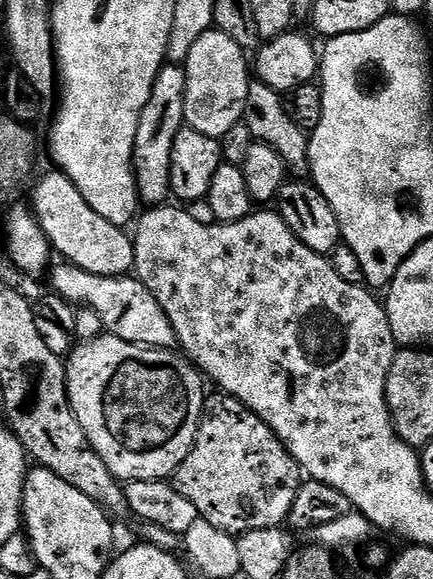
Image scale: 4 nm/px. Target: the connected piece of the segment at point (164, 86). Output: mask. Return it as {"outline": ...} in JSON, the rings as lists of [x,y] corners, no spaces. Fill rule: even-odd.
{"outline":[[[167,63],[155,78],[151,93],[140,120],[136,126],[134,139],[134,178],[138,183],[138,199],[146,206],[162,206],[170,196],[170,171],[172,170],[172,142],[182,127],[184,98],[186,97],[186,69],[177,64]]]}

